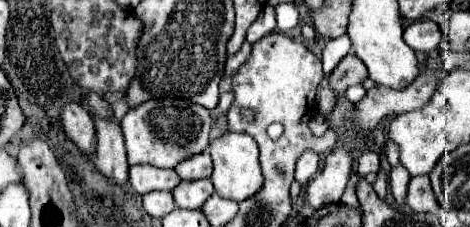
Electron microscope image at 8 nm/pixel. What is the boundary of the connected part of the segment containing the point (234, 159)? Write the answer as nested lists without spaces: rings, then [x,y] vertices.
[[[227,133],[221,135],[211,143],[211,157],[213,157],[213,185],[215,193],[233,199],[237,203],[253,197],[261,187],[263,187],[263,175],[261,175],[261,165],[259,165],[259,147],[253,137],[245,133]]]

